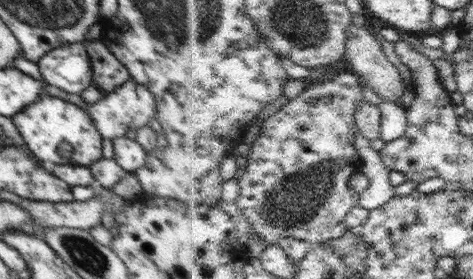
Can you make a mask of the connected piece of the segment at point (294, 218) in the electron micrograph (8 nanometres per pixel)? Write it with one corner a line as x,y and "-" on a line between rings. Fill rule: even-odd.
354,71
338,75
334,80
328,82
312,82
311,85
295,99
278,111
272,117
264,121
264,126
253,144
246,149
248,162
246,165
246,173
239,179
242,187
242,196
234,208
240,213
244,213
253,224
255,233
268,243
268,247
272,245
280,245
280,241
284,237
291,236
292,238
302,239
303,241
311,242
313,245
325,244
332,239
339,239
342,235
347,233
349,228
345,225
345,217
351,213
353,207
360,205
361,194
350,183
353,174
357,173
357,163
362,161
362,156
359,153
357,146
357,133
359,131
358,115
359,110
362,109
362,103
366,102
363,94
363,85
361,85
361,78

